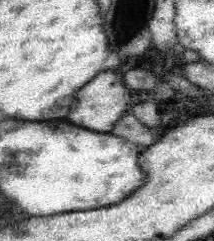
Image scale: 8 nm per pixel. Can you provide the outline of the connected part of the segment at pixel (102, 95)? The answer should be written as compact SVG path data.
M109 70L100 72L77 92L77 104L69 112L67 120L73 120L73 124L92 130L93 132L111 133L117 121L129 110L127 104L131 98L131 89L124 85L123 74Z

